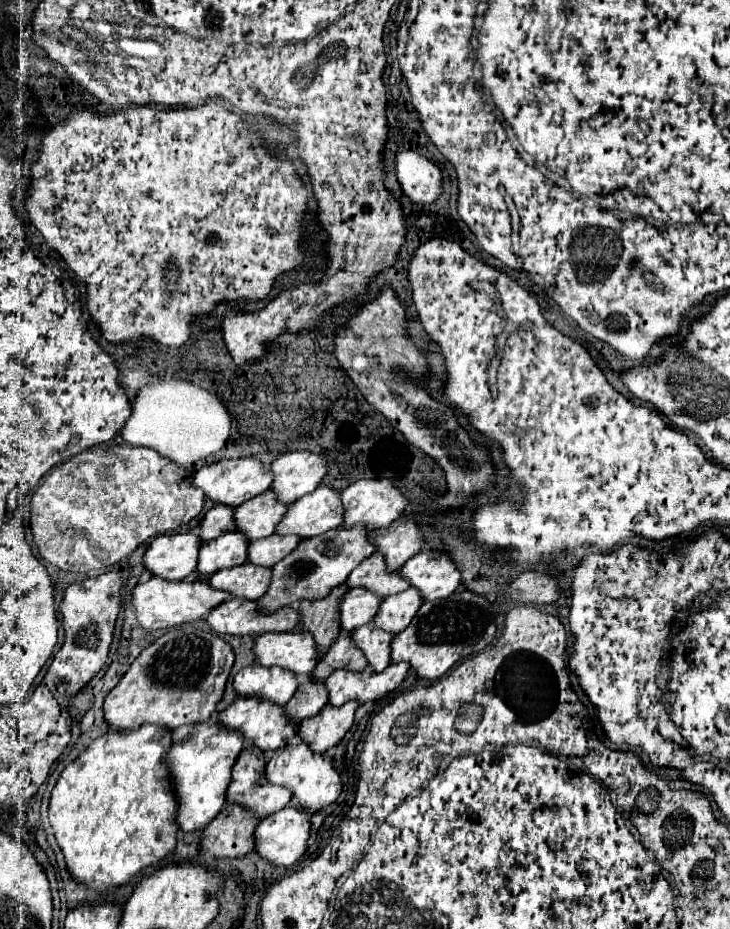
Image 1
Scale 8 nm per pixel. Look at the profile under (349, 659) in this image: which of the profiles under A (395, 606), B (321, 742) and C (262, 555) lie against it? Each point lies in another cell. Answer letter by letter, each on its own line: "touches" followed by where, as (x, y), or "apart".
A: apart
B: apart
C: apart

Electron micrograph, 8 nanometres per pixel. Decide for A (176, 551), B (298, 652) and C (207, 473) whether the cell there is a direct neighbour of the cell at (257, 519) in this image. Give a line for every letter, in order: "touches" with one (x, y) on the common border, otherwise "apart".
A: apart
B: apart
C: touches (252, 497)

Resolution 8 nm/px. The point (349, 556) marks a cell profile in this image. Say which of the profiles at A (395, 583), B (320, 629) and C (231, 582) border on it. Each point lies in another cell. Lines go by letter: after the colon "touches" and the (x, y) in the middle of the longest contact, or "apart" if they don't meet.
A: touches (357, 565)
B: touches (320, 597)
C: touches (269, 585)

